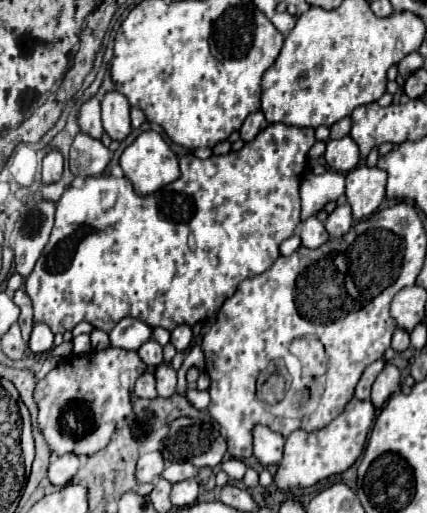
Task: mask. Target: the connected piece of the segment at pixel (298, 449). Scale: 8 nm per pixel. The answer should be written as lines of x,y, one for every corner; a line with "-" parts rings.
353,397
347,403
345,411
337,419
333,419
329,425
317,431
303,431
303,429
293,431
287,437
285,455
275,473
275,483
279,485
279,489
287,491
291,487
311,487
317,481
327,479
329,475
343,473
345,469
349,469
365,447
367,433
373,425
373,417
375,417
373,403

